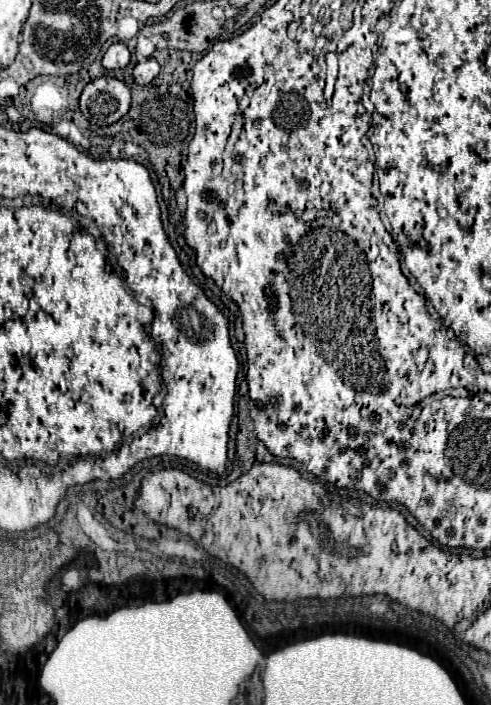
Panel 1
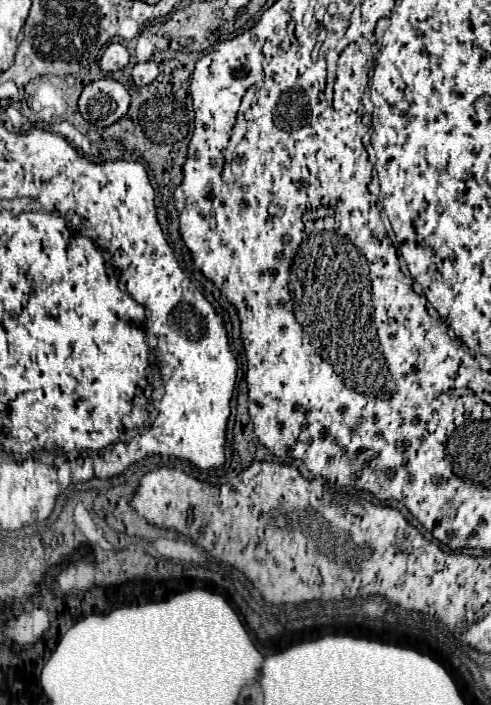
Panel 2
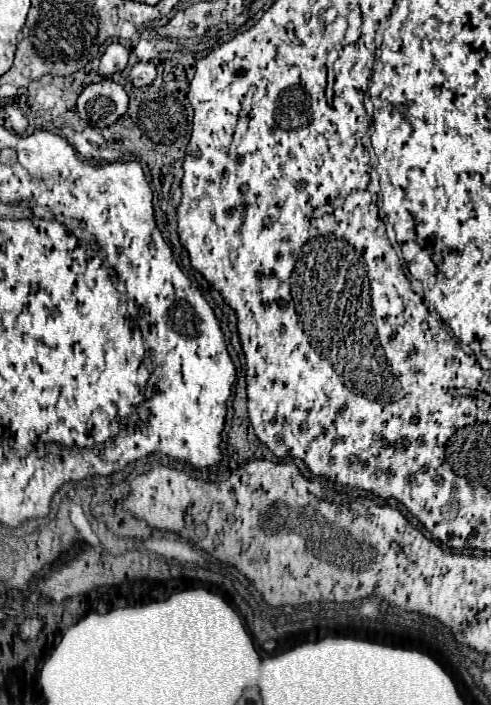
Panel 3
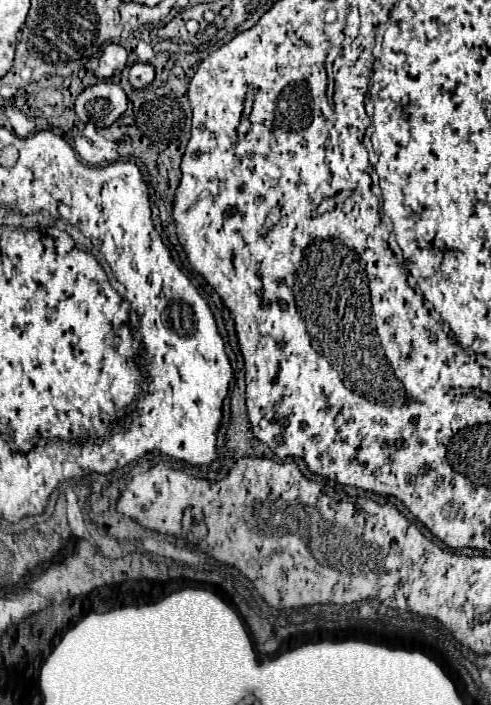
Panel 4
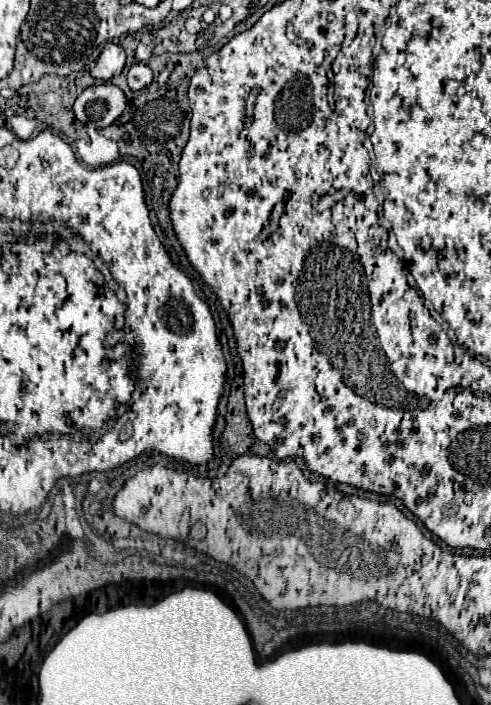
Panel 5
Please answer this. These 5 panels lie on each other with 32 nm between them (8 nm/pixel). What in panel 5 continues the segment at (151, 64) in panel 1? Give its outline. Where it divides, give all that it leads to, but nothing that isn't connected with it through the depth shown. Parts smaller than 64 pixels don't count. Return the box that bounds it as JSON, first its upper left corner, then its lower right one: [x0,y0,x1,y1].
[128,64,152,90]

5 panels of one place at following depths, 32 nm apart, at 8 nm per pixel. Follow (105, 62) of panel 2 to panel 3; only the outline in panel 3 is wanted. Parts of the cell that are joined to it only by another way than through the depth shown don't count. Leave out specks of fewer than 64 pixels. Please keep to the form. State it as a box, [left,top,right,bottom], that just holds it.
[98,42,128,78]

